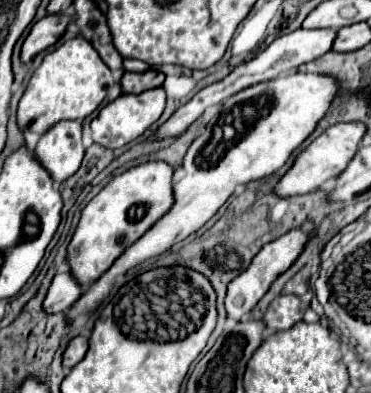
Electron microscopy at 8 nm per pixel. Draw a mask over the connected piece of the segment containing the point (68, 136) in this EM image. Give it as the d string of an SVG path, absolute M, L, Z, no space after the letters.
M59 122L37 142L35 158L45 170L49 170L49 176L55 180L55 184L71 178L81 166L85 152L81 130L81 122Z

